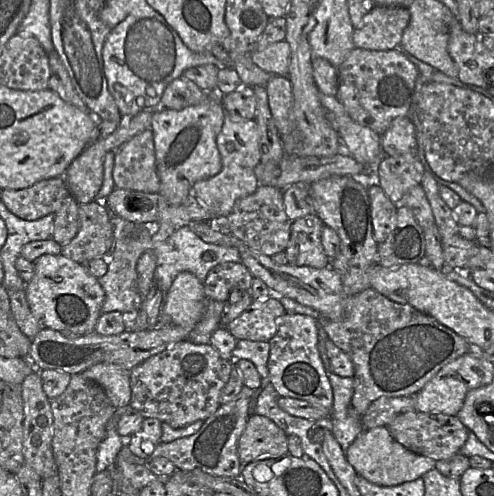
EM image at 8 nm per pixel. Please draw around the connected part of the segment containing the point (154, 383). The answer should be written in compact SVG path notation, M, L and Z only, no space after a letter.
M177 342L128 371L131 387L129 406L144 418L155 418L172 428L205 420L218 408L222 388L229 380L233 361L221 358L210 344Z

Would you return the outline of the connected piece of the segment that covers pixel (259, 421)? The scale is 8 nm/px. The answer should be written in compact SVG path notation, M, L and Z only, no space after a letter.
M251 414L238 440L237 453L243 465L288 454L287 435L267 417Z

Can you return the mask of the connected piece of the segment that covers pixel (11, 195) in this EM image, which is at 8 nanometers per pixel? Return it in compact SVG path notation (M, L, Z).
M64 176L42 180L29 188L21 190L1 190L1 200L13 214L23 220L35 221L53 214L55 221L52 238L62 246L71 242L79 232L80 204L69 191Z

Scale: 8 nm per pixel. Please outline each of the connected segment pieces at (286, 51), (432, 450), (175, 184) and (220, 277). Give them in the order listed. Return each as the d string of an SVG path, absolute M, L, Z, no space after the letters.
M285 40L270 44L261 51L251 51L249 56L253 63L266 72L288 77L290 46Z
M410 411L396 417L388 426L392 437L415 454L429 457L435 461L448 459L460 452L465 444L469 429L457 416L439 412Z
M222 98L182 110L159 109L153 112L151 130L154 133L157 171L160 178L159 193L169 204L180 205L189 195L194 184L217 175L222 160L217 146L217 136L225 119Z
M224 262L210 270L204 282L205 298L225 303L235 290L249 291L254 276L242 262Z

